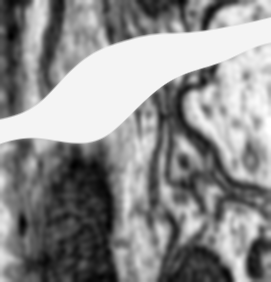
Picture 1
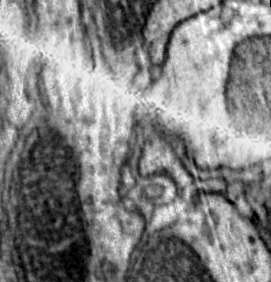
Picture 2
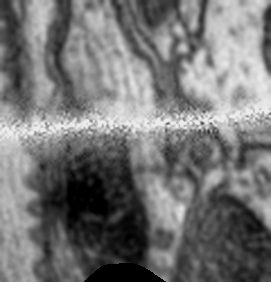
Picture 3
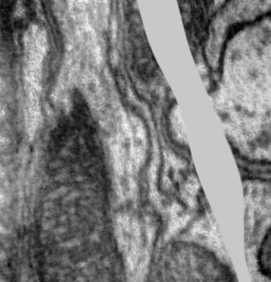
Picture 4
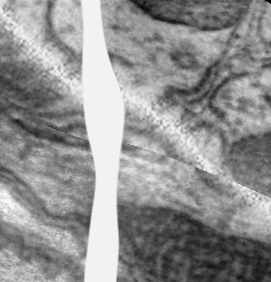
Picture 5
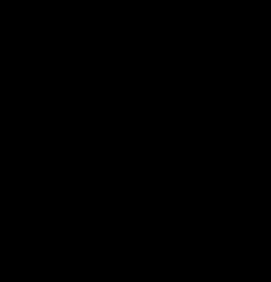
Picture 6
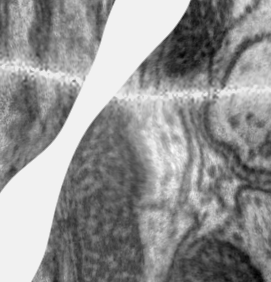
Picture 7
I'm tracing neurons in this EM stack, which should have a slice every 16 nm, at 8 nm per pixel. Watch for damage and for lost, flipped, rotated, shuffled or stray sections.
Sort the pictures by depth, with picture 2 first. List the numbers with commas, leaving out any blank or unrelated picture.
2, 3, 5, 1, 7, 4

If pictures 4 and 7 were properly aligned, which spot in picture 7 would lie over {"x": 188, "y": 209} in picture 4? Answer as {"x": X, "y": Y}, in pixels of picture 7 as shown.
{"x": 224, "y": 206}

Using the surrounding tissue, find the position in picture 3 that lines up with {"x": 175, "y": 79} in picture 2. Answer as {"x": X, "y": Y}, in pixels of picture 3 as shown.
{"x": 214, "y": 46}

